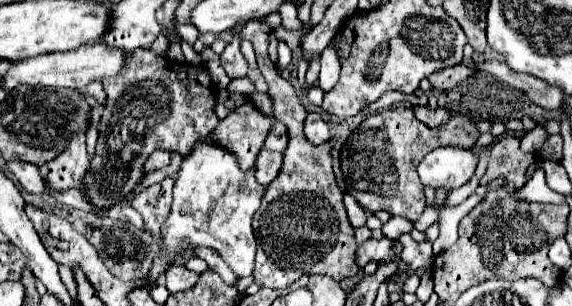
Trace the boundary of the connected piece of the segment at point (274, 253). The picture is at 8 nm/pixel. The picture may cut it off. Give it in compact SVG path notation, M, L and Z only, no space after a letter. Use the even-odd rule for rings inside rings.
M264 19L248 21L242 29L242 39L248 39L254 45L260 73L268 81L268 93L274 101L274 117L288 127L290 135L282 169L266 187L262 205L252 219L252 229L258 241L254 281L270 289L284 289L304 273L320 273L336 281L354 277L360 271L354 261L354 229L348 223L344 193L338 189L332 173L330 143L324 143L322 147L308 145L302 133L304 117L308 113L300 105L294 87L276 71L266 53L270 31L272 29L264 23Z

